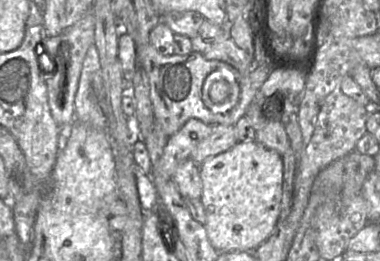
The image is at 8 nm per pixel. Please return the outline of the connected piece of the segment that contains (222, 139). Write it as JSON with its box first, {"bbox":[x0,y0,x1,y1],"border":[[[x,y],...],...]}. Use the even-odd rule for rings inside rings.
{"bbox":[190,125,237,166],"border":[[[213,125],[212,133],[197,145],[190,159],[200,166],[207,159],[231,149],[237,142],[235,126]]]}

